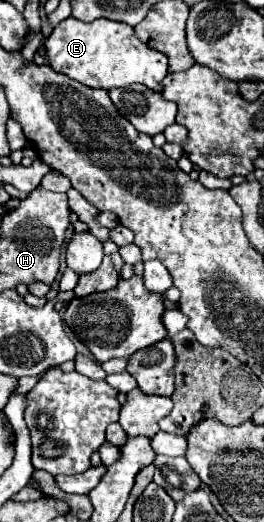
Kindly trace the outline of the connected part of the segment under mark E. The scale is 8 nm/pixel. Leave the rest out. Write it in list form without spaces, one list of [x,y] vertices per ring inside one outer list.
[[[72,16],[62,20],[46,40],[46,60],[52,70],[66,74],[84,86],[104,90],[138,82],[160,92],[160,82],[168,74],[168,58],[162,52],[138,40],[134,28],[112,20],[80,22]]]

